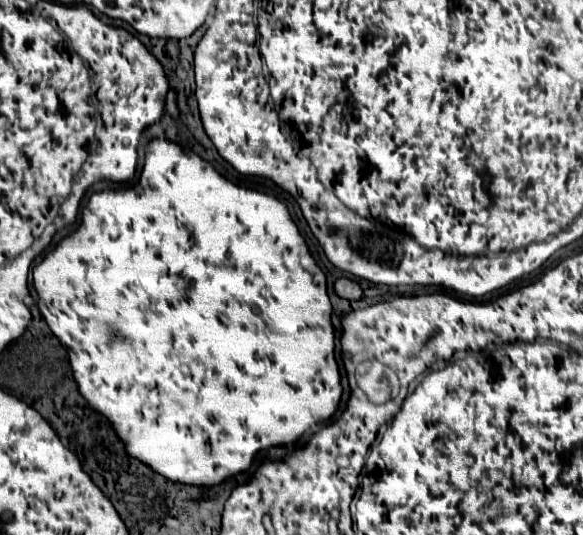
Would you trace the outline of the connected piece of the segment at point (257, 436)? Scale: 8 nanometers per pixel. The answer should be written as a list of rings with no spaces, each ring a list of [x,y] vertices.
[[[155,137],[155,139],[149,141],[149,145],[145,149],[145,165],[141,169],[141,187],[135,185],[135,187],[115,187],[115,189],[107,189],[107,191],[97,191],[89,197],[89,203],[87,203],[85,209],[89,213],[83,213],[81,225],[77,225],[77,229],[73,229],[65,239],[61,239],[55,245],[55,249],[51,253],[47,253],[45,259],[39,265],[35,265],[35,283],[33,285],[35,285],[35,291],[39,295],[37,307],[43,315],[43,319],[47,321],[51,333],[69,351],[69,363],[71,363],[77,387],[81,389],[81,395],[85,397],[85,401],[89,401],[89,405],[93,405],[93,411],[97,411],[105,419],[109,419],[109,423],[113,425],[113,431],[117,433],[117,437],[121,437],[125,451],[131,457],[145,461],[145,465],[149,465],[151,469],[157,469],[157,473],[161,473],[169,481],[195,485],[195,487],[213,487],[213,485],[221,485],[229,477],[245,473],[253,465],[253,461],[259,453],[269,451],[269,449],[277,449],[277,447],[291,447],[303,433],[313,433],[313,429],[321,427],[325,421],[329,421],[337,413],[341,397],[343,397],[343,385],[341,385],[339,365],[337,365],[337,359],[335,359],[335,327],[333,327],[333,321],[331,321],[333,309],[331,309],[331,299],[329,299],[329,293],[327,293],[327,281],[325,281],[325,289],[323,289],[325,275],[323,275],[319,265],[315,263],[315,259],[311,257],[311,253],[307,251],[307,243],[305,243],[301,231],[297,229],[297,225],[295,225],[295,221],[289,213],[289,207],[283,199],[274,194],[257,191],[256,188],[249,187],[246,184],[227,180],[209,161],[201,159],[197,153],[181,149],[179,143],[175,143],[167,137]]]

